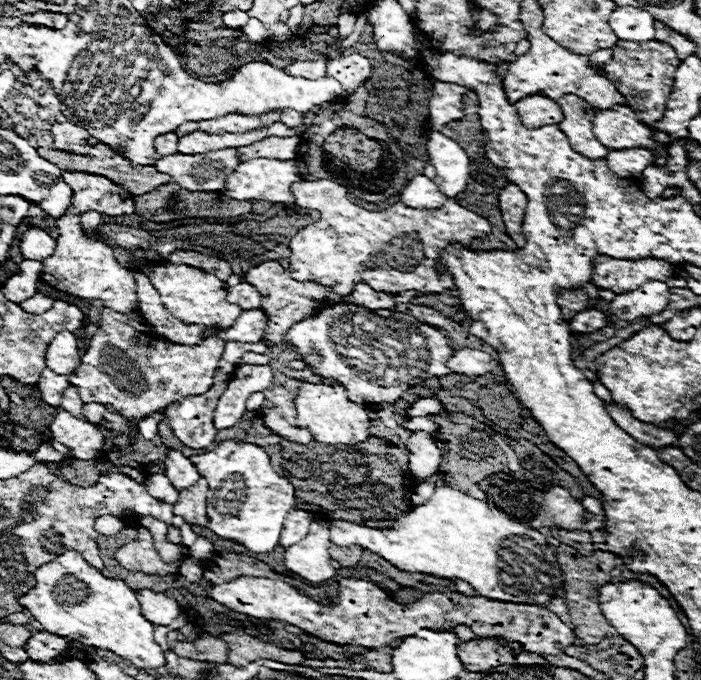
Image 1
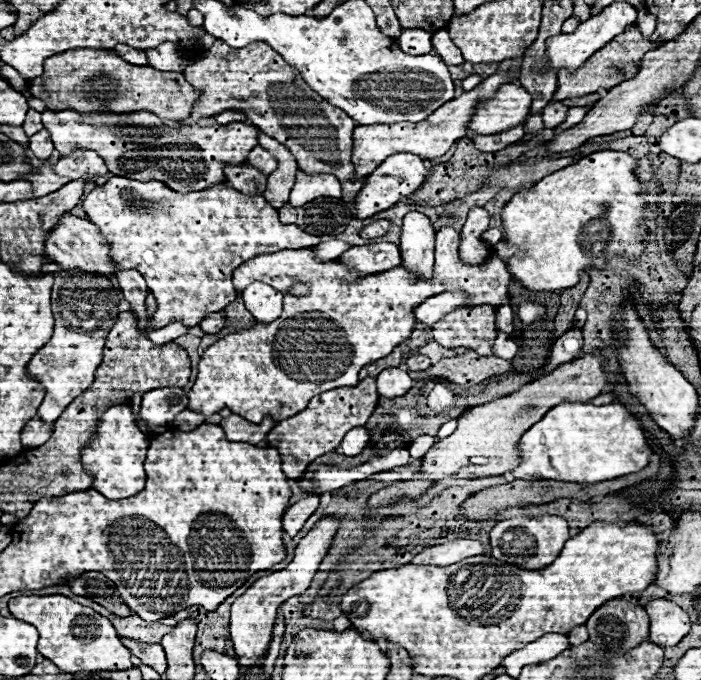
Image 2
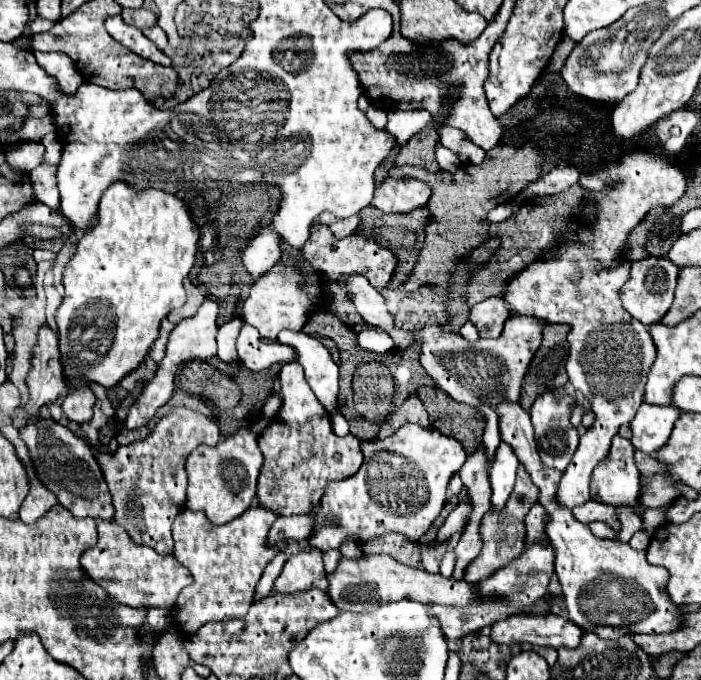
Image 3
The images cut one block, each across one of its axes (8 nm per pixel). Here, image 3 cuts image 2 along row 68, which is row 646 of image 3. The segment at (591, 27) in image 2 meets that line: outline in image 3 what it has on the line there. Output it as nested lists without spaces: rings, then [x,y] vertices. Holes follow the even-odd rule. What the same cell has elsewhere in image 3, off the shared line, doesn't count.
[[[520,612],[506,620],[494,622],[490,626],[490,638],[498,646],[502,644],[510,646],[512,642],[516,644],[528,642],[528,644],[554,646],[554,648],[560,648],[560,646],[576,648],[582,638],[582,630],[578,630],[574,622],[558,614]]]

